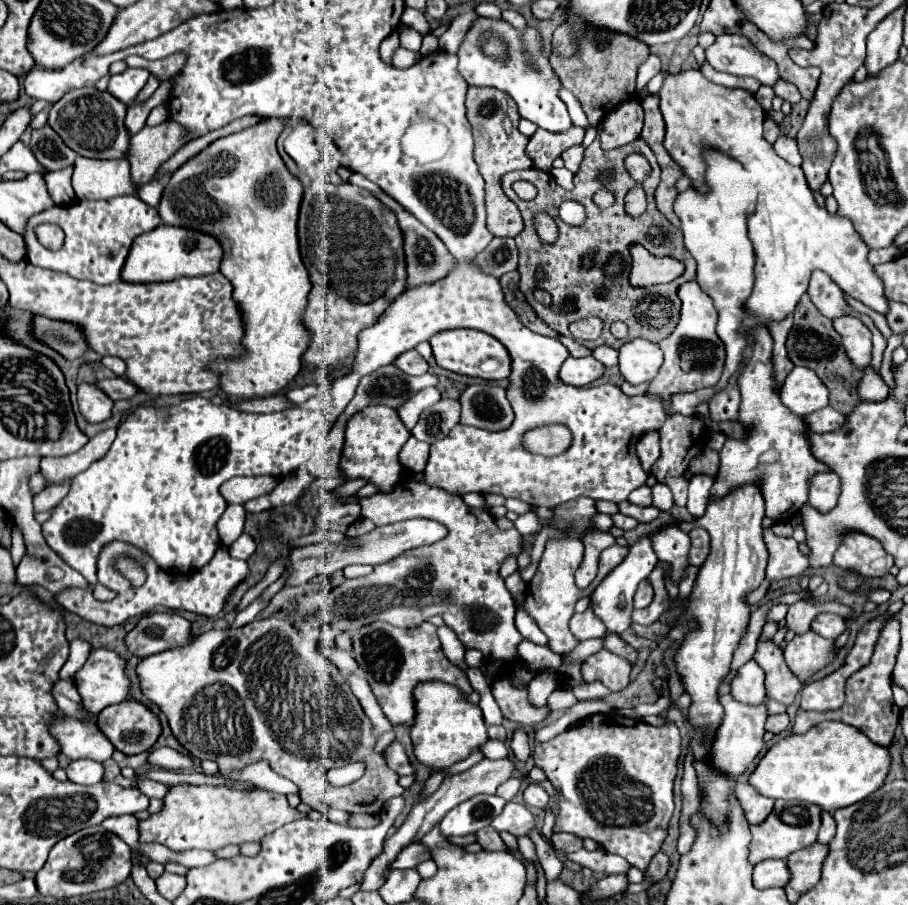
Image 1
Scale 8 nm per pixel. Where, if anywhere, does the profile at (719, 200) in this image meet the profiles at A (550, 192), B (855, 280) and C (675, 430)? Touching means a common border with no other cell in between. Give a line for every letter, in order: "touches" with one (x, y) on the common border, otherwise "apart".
A: touches (688, 252)
B: touches (750, 292)
C: touches (681, 414)

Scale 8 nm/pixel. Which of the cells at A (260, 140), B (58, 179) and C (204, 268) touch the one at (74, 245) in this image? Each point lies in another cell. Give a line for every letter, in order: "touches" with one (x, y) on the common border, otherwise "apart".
A: touches (159, 215)
B: touches (64, 204)
C: touches (132, 244)

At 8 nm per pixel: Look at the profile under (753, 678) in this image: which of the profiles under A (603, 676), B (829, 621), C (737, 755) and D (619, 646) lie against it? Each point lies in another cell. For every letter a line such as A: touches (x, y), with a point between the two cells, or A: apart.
A: apart
B: apart
C: touches (745, 702)
D: apart

